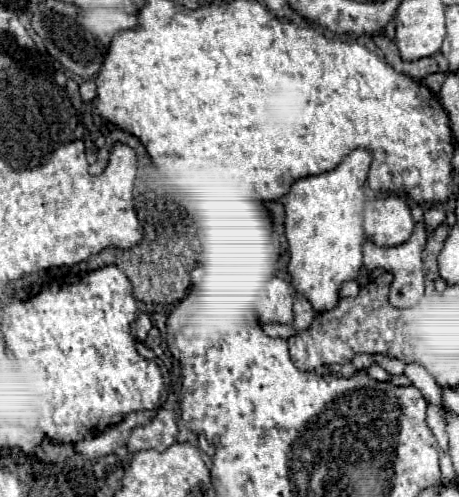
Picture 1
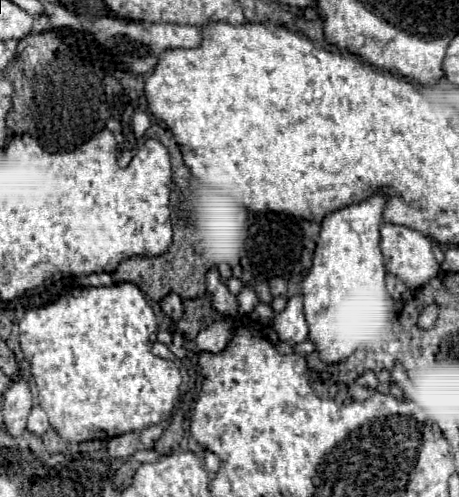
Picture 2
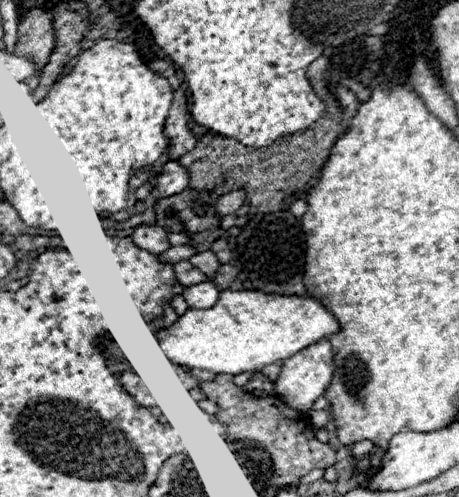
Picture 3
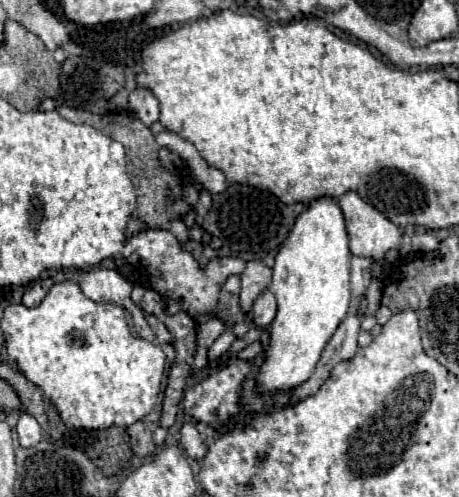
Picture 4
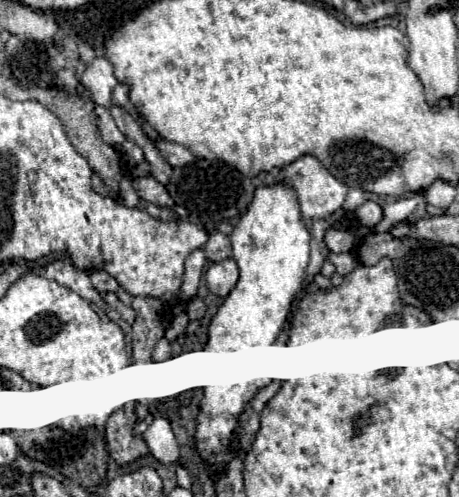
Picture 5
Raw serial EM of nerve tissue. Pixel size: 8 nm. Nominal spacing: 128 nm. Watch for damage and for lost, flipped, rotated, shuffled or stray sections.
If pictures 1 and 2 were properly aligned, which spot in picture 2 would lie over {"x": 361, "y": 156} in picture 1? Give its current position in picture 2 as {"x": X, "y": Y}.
{"x": 393, "y": 185}

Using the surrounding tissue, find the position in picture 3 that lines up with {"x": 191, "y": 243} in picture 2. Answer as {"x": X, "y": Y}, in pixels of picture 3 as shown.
{"x": 240, "y": 176}

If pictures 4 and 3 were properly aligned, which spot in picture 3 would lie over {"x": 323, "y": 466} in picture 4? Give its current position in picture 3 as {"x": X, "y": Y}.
{"x": 38, "y": 399}

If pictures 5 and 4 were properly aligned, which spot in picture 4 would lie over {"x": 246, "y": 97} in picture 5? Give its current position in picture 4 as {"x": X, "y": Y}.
{"x": 294, "y": 128}

